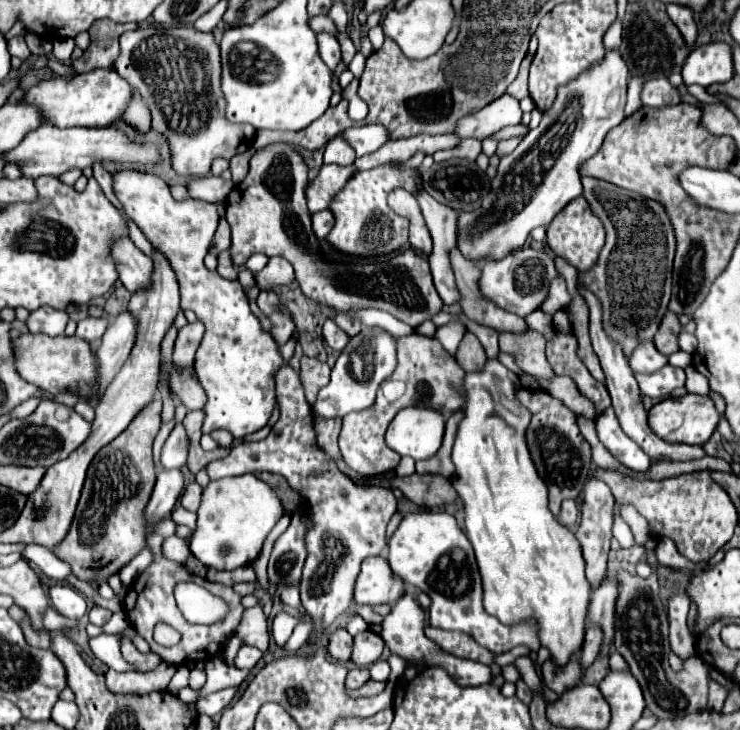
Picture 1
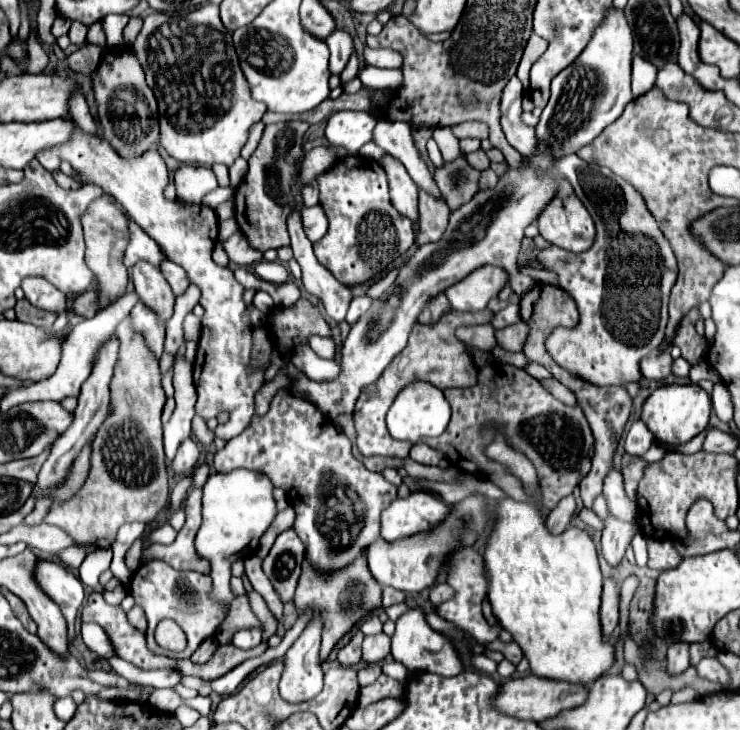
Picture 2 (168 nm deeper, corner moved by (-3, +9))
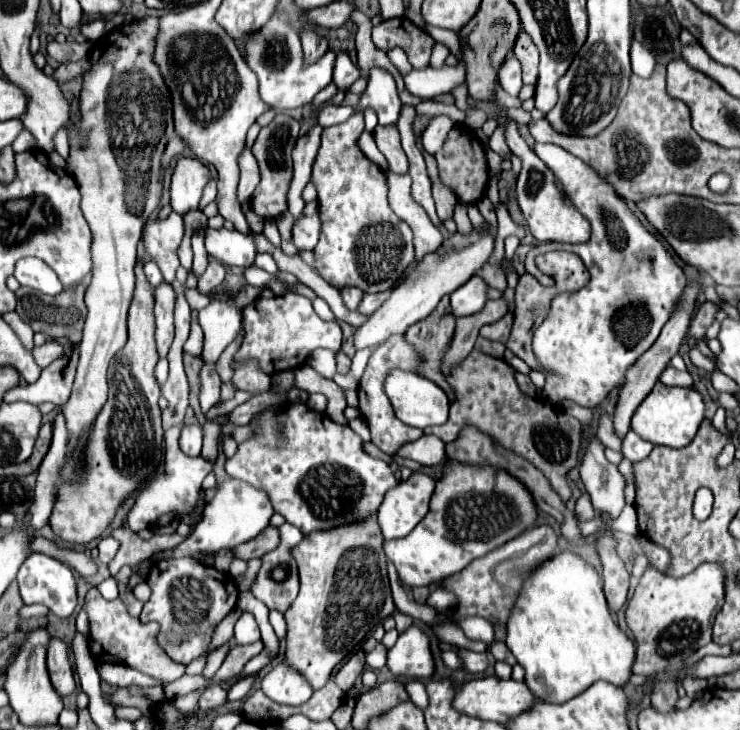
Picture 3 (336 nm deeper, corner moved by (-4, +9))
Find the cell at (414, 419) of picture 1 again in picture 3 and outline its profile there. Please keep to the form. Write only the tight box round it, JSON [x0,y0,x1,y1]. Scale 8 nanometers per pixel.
[385,370,449,428]

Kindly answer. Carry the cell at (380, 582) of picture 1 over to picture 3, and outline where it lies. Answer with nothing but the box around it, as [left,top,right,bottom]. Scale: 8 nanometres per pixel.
[383,460,535,588]

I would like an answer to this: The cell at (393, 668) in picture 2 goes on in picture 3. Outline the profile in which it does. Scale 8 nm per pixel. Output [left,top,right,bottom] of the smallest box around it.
[405,680,427,710]

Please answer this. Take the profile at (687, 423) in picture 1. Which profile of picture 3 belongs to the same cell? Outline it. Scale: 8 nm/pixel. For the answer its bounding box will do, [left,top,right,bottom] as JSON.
[631,382,705,448]

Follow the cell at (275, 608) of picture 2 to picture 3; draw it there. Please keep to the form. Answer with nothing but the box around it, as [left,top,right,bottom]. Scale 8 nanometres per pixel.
[269,610,287,638]

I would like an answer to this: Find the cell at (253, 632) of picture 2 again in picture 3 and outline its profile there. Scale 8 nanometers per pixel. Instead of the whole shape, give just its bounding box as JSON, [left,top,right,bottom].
[235,612,261,644]

